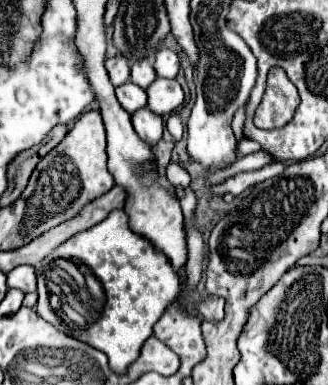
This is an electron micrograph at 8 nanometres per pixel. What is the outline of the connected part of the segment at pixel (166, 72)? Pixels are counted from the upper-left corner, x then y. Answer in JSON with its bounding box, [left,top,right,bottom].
[155,47,181,79]

